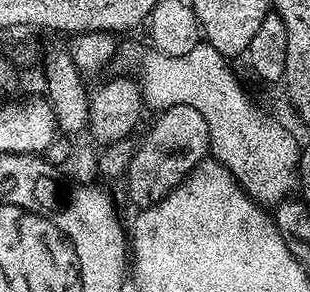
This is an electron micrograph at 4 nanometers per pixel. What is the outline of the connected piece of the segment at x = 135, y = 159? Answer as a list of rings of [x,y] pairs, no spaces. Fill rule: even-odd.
[[[171,105],[168,109],[159,110],[157,117],[160,118],[153,123],[152,130],[144,137],[144,142],[139,142],[126,172],[128,197],[136,204],[136,207],[158,204],[166,195],[170,195],[170,191],[174,191],[174,187],[182,184],[205,161],[210,153],[206,119],[202,119],[201,113],[194,111],[194,107],[189,105]]]

